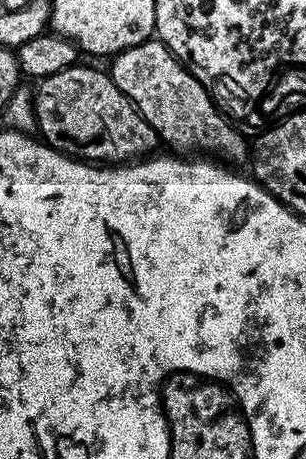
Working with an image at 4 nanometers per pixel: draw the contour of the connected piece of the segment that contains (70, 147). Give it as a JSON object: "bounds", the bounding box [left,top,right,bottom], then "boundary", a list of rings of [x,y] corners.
{"bounds":[34,64,158,160],"boundary":[[[77,64],[39,79],[34,98],[34,126],[40,129],[39,137],[54,150],[77,160],[132,160],[143,150],[157,145],[158,135],[126,95],[112,83],[111,77],[92,66]]]}

